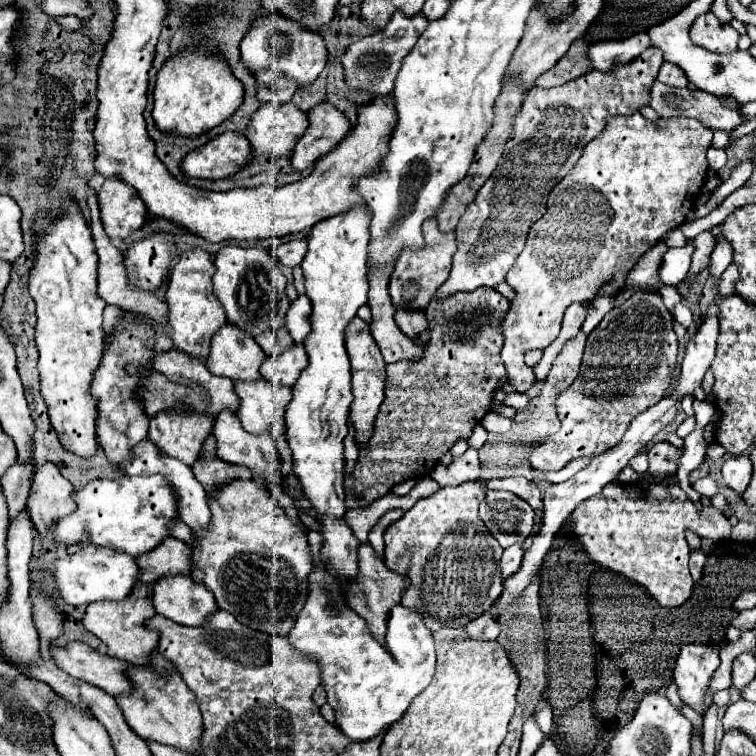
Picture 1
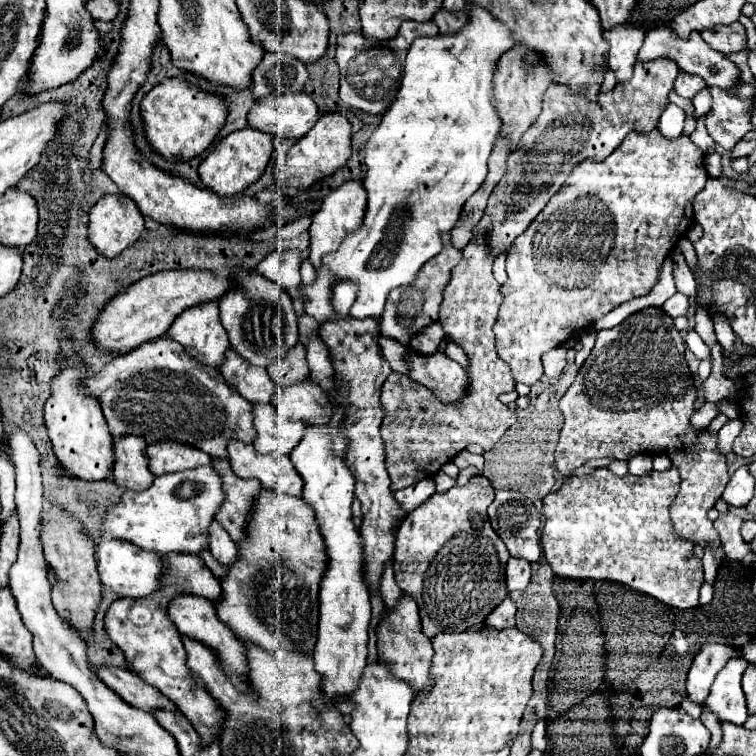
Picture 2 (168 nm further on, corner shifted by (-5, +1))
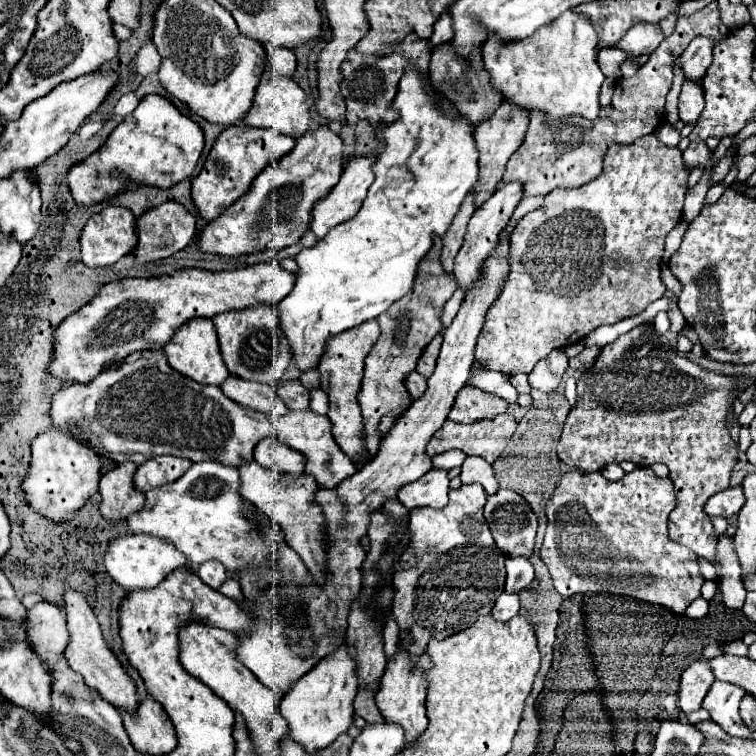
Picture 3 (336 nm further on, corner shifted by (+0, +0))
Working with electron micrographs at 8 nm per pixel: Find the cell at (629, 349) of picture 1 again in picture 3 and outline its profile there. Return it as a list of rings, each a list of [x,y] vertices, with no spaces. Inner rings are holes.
[[[636,325],[628,333],[620,335],[614,343],[602,347],[594,365],[578,377],[576,385],[578,399],[576,407],[572,407],[568,413],[562,437],[556,447],[558,459],[568,467],[586,473],[600,471],[610,463],[622,461],[632,461],[634,465],[664,463],[670,469],[670,479],[676,494],[676,507],[668,517],[670,539],[692,549],[698,557],[704,557],[716,569],[720,569],[714,559],[718,537],[714,535],[712,521],[704,513],[704,505],[708,497],[728,487],[732,467],[738,461],[738,445],[730,437],[724,423],[724,417],[730,409],[730,389],[734,389],[734,381],[722,373],[706,371],[674,351],[670,341],[654,327]]]

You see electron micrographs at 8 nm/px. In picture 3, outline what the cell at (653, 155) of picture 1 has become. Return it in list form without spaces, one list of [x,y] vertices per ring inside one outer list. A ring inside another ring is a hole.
[[[644,135],[642,139],[638,139],[632,145],[610,145],[610,149],[604,157],[604,169],[596,179],[584,183],[582,187],[550,191],[544,197],[544,205],[538,207],[536,211],[524,215],[518,221],[518,225],[516,225],[516,229],[510,237],[510,253],[508,253],[510,273],[508,273],[508,279],[502,283],[498,299],[490,305],[490,309],[486,313],[486,323],[484,323],[482,333],[478,337],[478,343],[476,343],[476,361],[482,363],[490,371],[506,373],[508,377],[514,377],[518,373],[530,375],[534,365],[542,357],[546,357],[552,349],[566,347],[570,343],[578,343],[592,329],[596,329],[600,325],[614,325],[614,323],[618,323],[618,321],[622,321],[630,315],[642,313],[648,303],[660,299],[666,293],[666,285],[660,279],[660,261],[662,261],[662,255],[664,255],[664,239],[682,219],[682,203],[684,203],[686,189],[688,189],[688,171],[686,171],[686,163],[682,159],[680,147],[666,147],[654,135]]]

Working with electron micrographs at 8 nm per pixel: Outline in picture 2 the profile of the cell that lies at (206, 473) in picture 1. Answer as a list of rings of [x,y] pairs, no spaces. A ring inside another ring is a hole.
[[[231,472],[223,476],[223,490],[227,494],[227,500],[219,508],[215,520],[227,530],[235,546],[239,546],[239,542],[245,536],[245,528],[247,528],[247,522],[253,510],[253,502],[259,496],[261,486],[255,478],[243,480]]]

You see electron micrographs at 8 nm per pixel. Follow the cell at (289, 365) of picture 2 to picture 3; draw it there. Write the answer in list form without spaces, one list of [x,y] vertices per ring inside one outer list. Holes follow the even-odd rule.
[[[298,379],[282,381],[276,391],[288,409],[308,409],[308,389]]]

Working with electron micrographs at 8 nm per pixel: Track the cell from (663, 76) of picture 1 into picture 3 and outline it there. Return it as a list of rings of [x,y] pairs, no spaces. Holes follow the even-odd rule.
[[[686,79],[682,85],[678,109],[680,109],[680,119],[684,123],[696,123],[696,119],[704,109],[704,91],[692,79]]]

